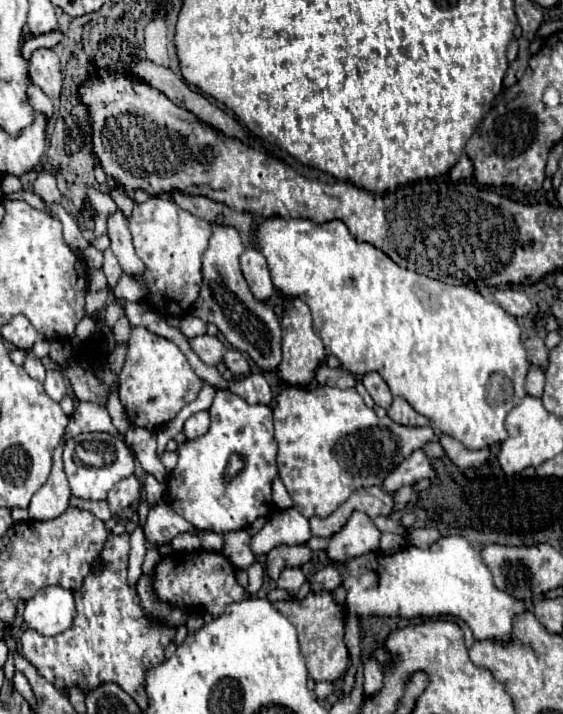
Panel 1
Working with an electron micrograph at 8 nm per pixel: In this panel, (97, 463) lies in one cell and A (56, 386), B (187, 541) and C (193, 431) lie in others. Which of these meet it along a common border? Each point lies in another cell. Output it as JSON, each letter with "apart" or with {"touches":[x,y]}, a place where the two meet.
{"A":"apart","B":"apart","C":"apart"}

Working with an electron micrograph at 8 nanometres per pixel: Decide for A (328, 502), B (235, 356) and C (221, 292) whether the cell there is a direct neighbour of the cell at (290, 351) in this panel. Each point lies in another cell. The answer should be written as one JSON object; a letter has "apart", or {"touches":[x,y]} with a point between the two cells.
{"A":{"touches":[295,385]},"B":"apart","C":{"touches":[280,346]}}

